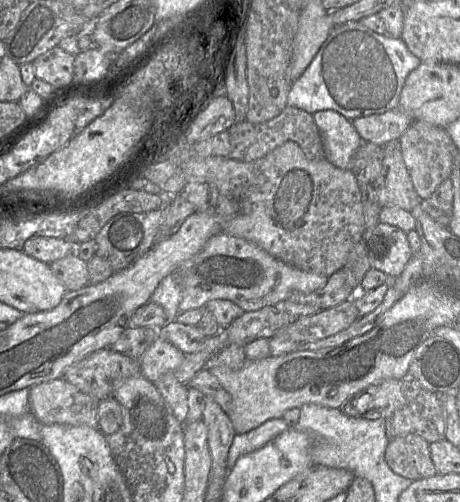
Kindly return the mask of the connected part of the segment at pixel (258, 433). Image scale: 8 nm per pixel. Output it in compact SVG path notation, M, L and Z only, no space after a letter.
M273 418L247 433L235 434L228 453L228 472L234 467L239 457L261 449L288 429L282 418Z

